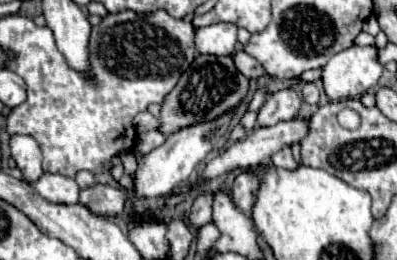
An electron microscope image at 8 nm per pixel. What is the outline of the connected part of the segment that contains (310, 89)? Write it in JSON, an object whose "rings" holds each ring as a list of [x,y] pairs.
{"rings":[[[305,82],[301,92],[303,92],[303,100],[307,104],[317,104],[319,102],[319,88],[313,82]]]}

